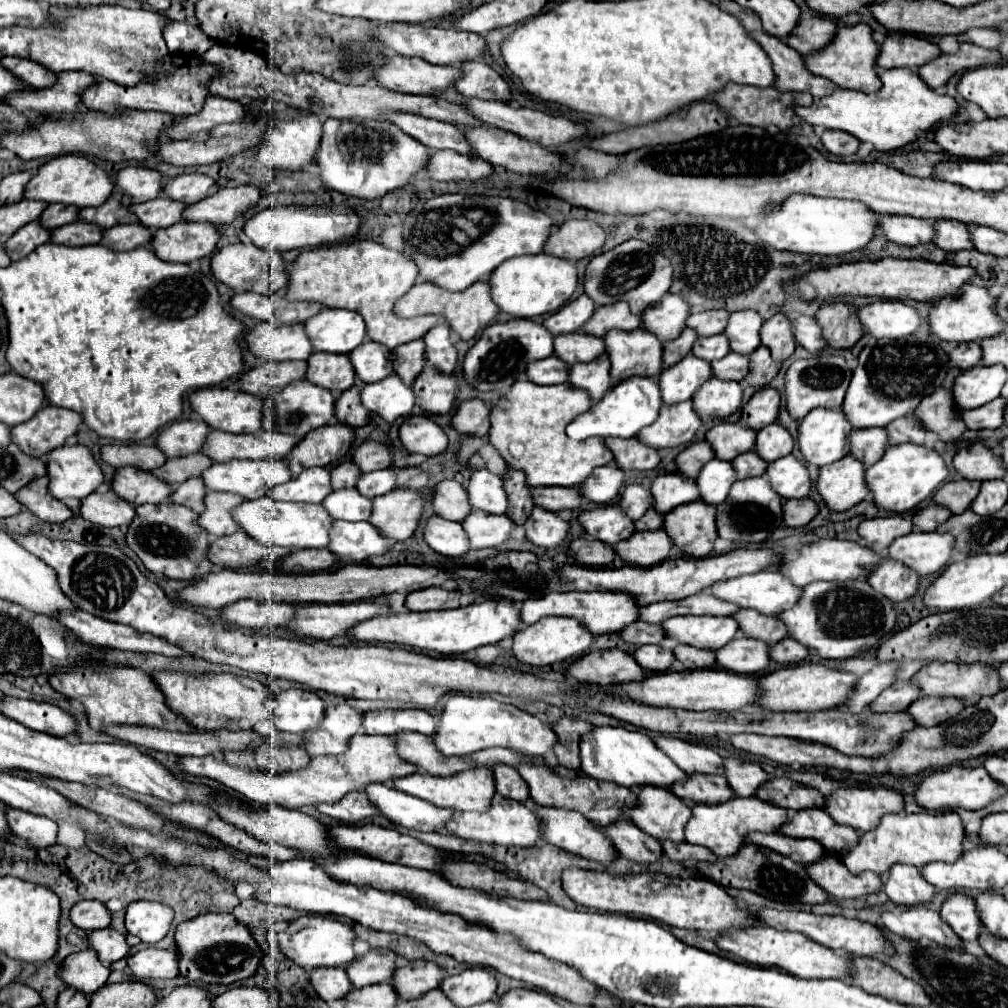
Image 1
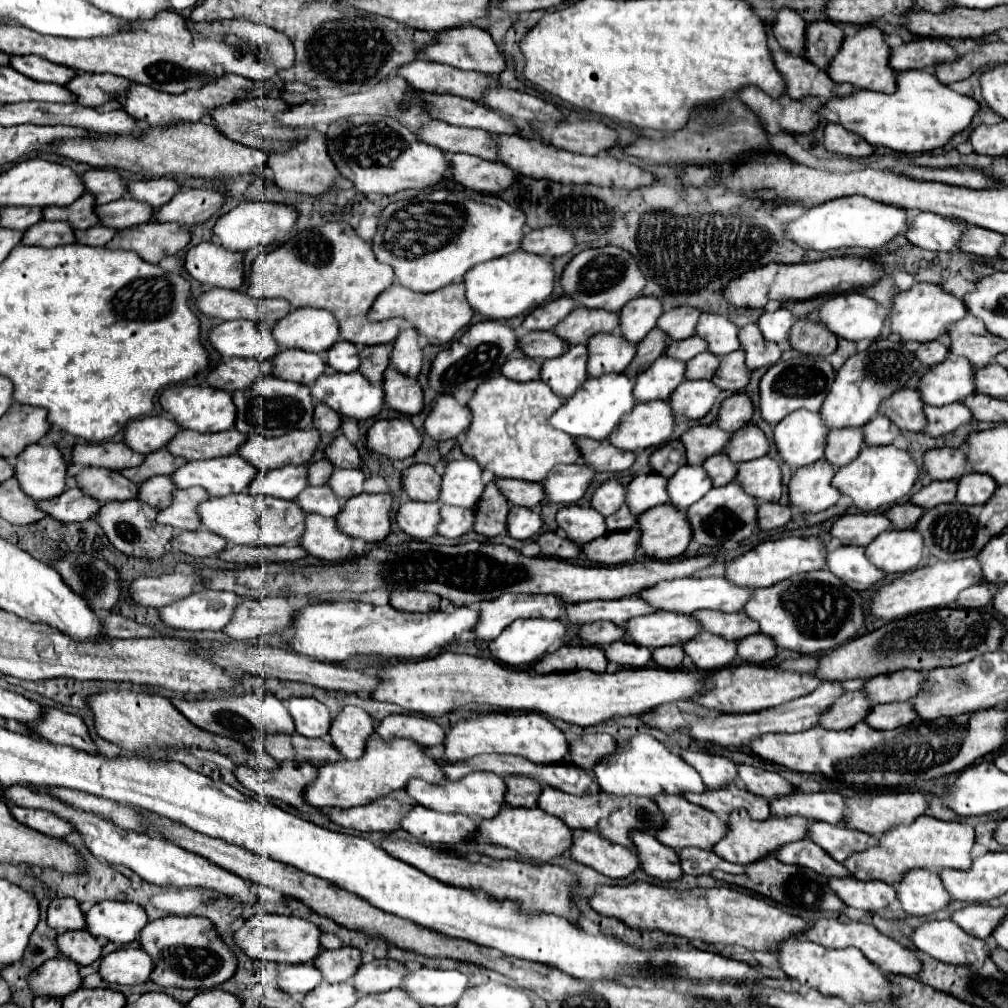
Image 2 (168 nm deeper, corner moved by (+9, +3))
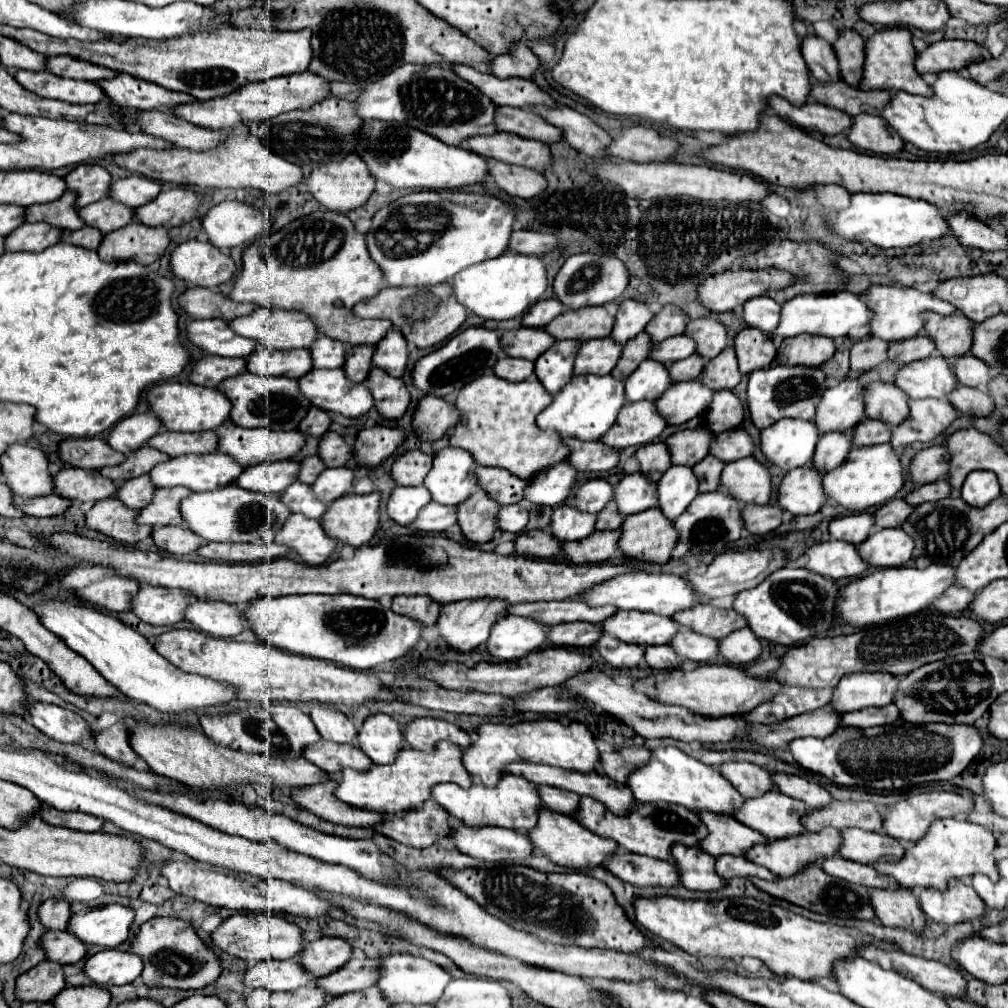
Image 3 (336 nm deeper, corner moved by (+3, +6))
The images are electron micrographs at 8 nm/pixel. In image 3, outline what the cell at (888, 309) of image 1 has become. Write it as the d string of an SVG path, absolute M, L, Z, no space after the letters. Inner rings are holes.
M835 292L835 294L803 294L787 300L781 306L781 322L771 338L781 340L797 334L819 334L829 338L841 338L849 336L849 330L869 326L875 314L871 314L871 308L867 308L867 302L863 296L853 292Z

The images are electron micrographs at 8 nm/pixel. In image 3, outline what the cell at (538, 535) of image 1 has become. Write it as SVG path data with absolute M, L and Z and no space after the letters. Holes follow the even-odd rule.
M521 504L501 506L499 510L499 528L505 532L521 534L529 522L529 512Z

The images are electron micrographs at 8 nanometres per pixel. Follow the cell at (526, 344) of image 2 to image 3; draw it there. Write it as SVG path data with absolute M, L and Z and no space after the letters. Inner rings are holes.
M517 328L503 332L501 344L503 350L513 358L537 360L547 348L551 348L557 340L545 332L545 328Z

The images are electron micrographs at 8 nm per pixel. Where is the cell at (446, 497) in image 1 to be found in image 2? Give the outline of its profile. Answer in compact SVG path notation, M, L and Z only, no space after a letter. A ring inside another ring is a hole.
M417 463L401 473L401 485L413 501L437 501L441 475L431 465Z

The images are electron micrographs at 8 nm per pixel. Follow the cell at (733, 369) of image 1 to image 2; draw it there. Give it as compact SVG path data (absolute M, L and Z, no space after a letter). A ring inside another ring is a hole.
M705 351L701 355L695 355L685 363L685 379L711 379L713 371L717 369L719 357Z

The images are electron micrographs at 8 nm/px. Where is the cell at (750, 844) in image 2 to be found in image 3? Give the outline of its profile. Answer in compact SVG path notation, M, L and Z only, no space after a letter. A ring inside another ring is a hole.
M823 828L823 832L803 832L799 836L787 836L783 840L769 840L767 844L759 844L755 848L749 848L745 852L745 858L759 864L759 866L769 868L777 876L791 876L791 874L795 874L797 868L803 868L811 862L821 860L821 858L837 856L839 842L841 842L841 838L835 828Z

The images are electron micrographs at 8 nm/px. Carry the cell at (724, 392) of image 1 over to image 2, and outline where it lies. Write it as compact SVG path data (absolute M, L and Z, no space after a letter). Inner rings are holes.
M683 381L669 397L669 405L677 417L701 419L711 411L717 395L719 389L711 381Z

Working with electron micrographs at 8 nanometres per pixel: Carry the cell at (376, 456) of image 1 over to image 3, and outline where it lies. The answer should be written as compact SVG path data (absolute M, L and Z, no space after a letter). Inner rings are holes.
M327 432L319 442L319 456L327 468L347 466L353 460L353 446L343 440L337 432Z

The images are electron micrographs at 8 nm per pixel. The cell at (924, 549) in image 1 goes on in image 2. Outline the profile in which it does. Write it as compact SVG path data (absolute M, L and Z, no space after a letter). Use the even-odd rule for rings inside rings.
M883 531L865 547L867 559L885 573L909 573L919 567L923 557L923 539L917 531Z

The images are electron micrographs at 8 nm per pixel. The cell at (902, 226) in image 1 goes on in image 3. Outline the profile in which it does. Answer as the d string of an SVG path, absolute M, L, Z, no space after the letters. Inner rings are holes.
M955 212L947 218L949 234L967 248L979 248L979 250L1007 250L1007 238L1005 234L993 232L983 220L975 220L969 212Z

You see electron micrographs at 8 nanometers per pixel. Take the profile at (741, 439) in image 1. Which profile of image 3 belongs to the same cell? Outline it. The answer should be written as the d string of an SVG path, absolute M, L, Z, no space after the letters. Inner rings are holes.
M697 428L697 430L679 430L673 436L669 436L665 442L669 446L673 464L683 464L693 468L709 454L713 438L715 434L711 430Z

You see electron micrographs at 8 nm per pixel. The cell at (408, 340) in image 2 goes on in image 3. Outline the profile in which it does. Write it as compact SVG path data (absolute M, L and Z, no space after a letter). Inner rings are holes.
M391 328L379 342L373 362L391 376L403 376L409 362L409 346L397 328Z

